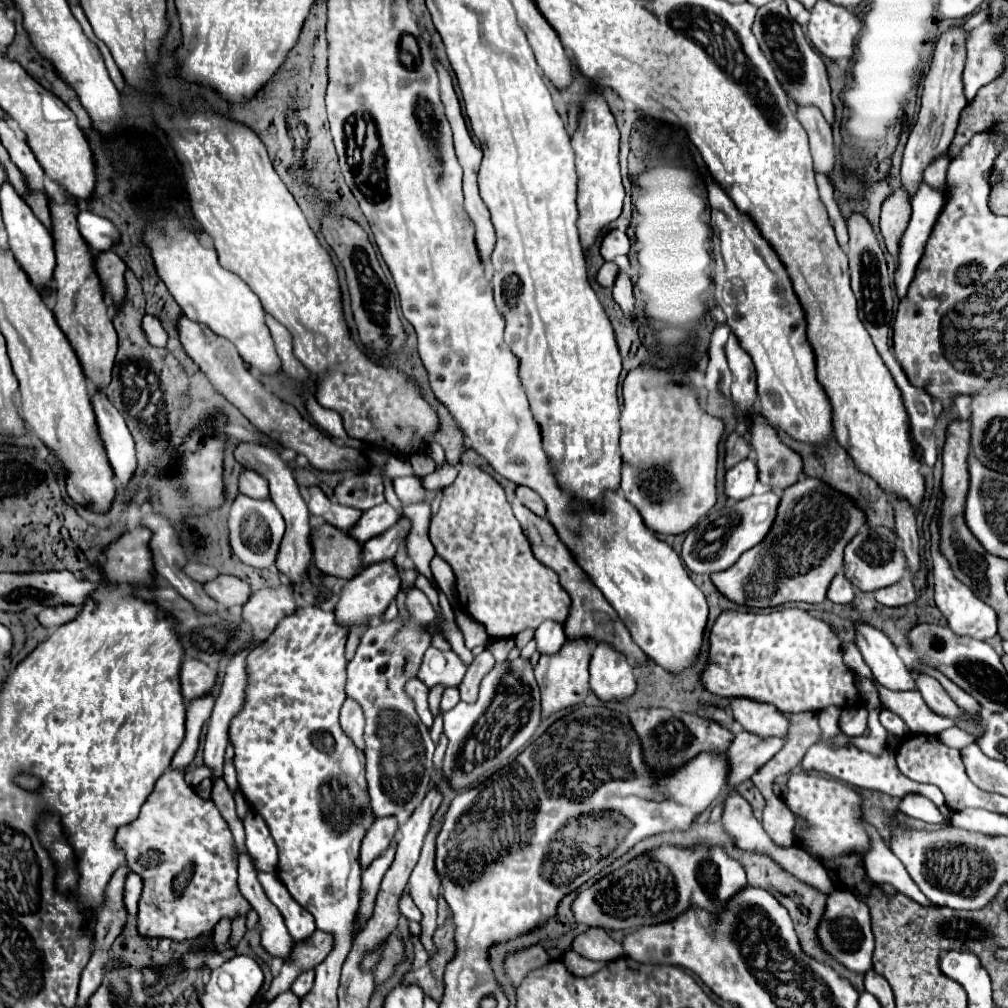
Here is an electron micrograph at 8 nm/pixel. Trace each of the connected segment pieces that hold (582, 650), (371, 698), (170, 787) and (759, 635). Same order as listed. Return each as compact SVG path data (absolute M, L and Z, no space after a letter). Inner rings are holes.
M566 639L566 645L554 655L540 655L540 661L534 669L536 681L542 691L542 717L558 713L562 709L582 703L590 691L588 685L588 663L590 663L590 639Z
M420 589L408 593L406 609L414 613L406 621L396 617L382 625L370 625L360 639L354 659L348 663L346 693L362 705L366 717L366 781L376 817L412 813L422 803L432 773L434 741L430 739L428 727L420 721L404 685L418 677L424 651L432 641L430 623L436 613Z
M170 769L166 771L154 785L152 793L148 795L146 803L136 821L120 827L116 831L114 843L120 851L124 851L124 865L140 875L142 879L142 897L138 903L138 923L142 937L156 937L156 939L170 939L170 941L186 941L196 937L210 937L214 925L220 919L236 919L252 909L248 901L242 897L238 889L238 851L234 847L234 839L230 827L226 825L224 817L216 809L212 799L202 799L194 787L184 781L184 769ZM186 867L192 867L192 877L182 893L174 893L174 877L182 873Z
M798 607L770 613L724 609L710 629L708 663L700 683L718 697L748 697L776 705L780 711L822 711L830 705L860 703L854 671L842 659L840 639L822 619Z

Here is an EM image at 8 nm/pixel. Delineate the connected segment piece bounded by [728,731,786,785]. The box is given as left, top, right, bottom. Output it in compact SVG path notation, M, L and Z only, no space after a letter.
M740 731L730 749L728 749L728 759L730 759L730 777L728 785L738 785L754 771L758 771L766 761L770 761L786 743L786 737L758 737L748 731Z

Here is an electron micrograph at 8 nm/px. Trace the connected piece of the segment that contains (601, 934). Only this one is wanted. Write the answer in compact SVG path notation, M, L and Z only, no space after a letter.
M588 929L576 935L572 951L594 961L614 961L624 955L621 943L612 939L604 929Z

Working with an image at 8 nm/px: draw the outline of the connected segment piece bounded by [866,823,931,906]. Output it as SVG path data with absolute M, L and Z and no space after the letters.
M866 823L866 829L872 837L872 851L866 855L866 875L872 883L892 883L896 889L904 895L912 898L921 905L929 906L931 902L916 887L914 881L910 881L910 875L906 873L902 861L882 843L876 829Z

